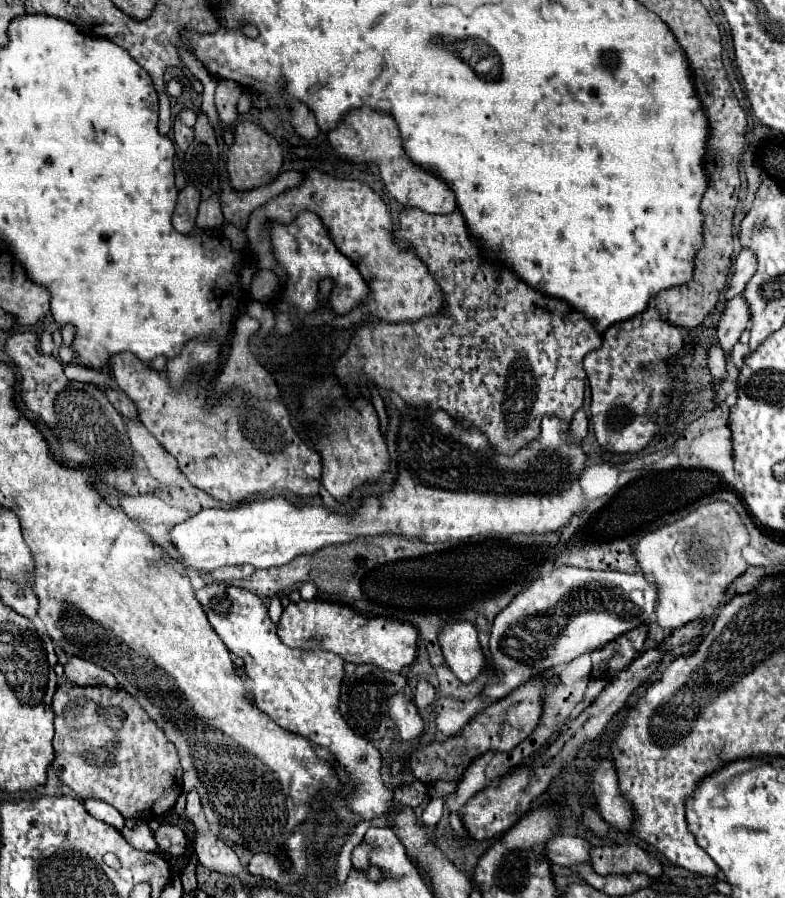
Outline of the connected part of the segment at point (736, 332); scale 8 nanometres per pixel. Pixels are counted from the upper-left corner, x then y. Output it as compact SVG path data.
M738 295L726 303L726 311L718 323L718 341L720 347L730 353L734 343L740 339L742 331L750 325L748 303L744 303L744 295Z

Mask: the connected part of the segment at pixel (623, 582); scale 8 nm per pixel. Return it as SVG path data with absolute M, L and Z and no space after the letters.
M558 567L548 575L540 575L534 579L522 593L518 593L510 605L500 611L492 625L490 635L490 671L488 683L482 689L482 697L488 703L500 701L516 687L526 683L532 675L540 671L548 671L556 665L570 663L578 655L598 649L618 635L646 625L656 613L656 587L644 579L640 573L618 573L618 571L588 571L576 567Z

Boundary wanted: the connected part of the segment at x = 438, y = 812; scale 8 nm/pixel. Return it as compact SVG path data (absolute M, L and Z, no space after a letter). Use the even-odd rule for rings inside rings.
M434 797L434 799L426 805L426 809L422 811L422 815L420 815L422 825L426 825L426 827L436 825L436 823L440 821L440 817L442 817L442 811L444 811L444 801L442 801L440 797Z

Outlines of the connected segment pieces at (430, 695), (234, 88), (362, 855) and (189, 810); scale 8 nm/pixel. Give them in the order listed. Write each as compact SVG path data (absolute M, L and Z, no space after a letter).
M420 679L418 685L416 685L416 693L414 693L414 703L416 703L416 707L418 707L418 709L428 707L428 705L434 701L434 697L436 697L434 687L432 687L426 679Z
M220 79L218 87L216 87L216 109L220 115L220 121L226 127L232 127L238 119L238 111L236 111L236 103L238 97L242 93L242 87L236 81L226 81Z
M366 841L356 845L354 851L352 851L352 867L354 869L364 869L364 865L368 865L368 859L370 859L372 851L374 851L374 847Z
M190 791L190 793L188 793L188 801L186 801L186 815L192 819L192 817L196 817L200 811L202 811L202 807L200 807L198 793L196 793L196 791Z

